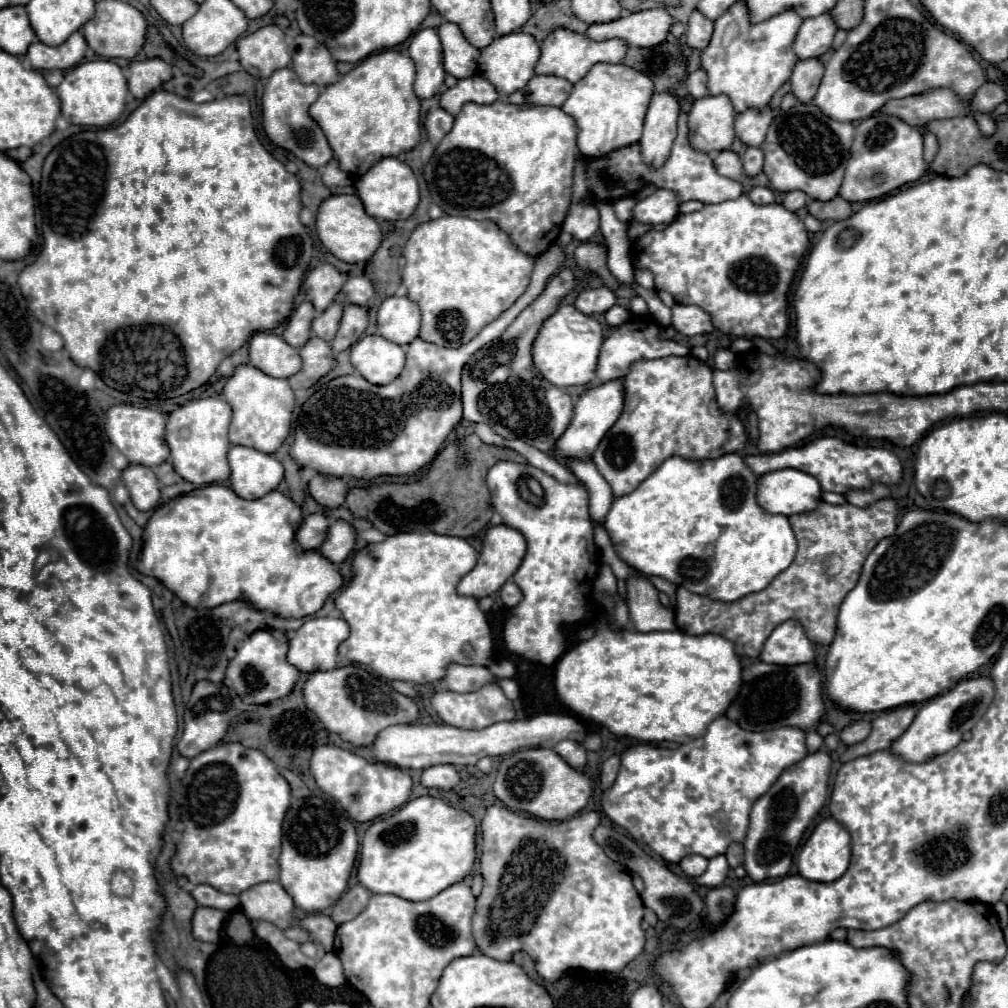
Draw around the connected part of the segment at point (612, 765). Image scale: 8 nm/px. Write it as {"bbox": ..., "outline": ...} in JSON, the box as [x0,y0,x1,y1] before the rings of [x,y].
{"bbox":[600,755,620,787],"outline":[[[612,755],[604,761],[602,765],[602,773],[600,773],[600,781],[602,781],[602,787],[610,787],[610,783],[614,783],[616,775],[618,775],[618,769],[620,769],[620,757],[618,755]]]}

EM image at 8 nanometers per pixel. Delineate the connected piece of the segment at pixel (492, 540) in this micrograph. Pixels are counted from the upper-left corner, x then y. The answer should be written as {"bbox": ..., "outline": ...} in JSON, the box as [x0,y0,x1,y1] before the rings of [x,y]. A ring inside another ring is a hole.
{"bbox":[458,523,526,599],"outline":[[[504,523],[490,527],[484,535],[484,541],[482,541],[480,559],[478,559],[476,567],[468,575],[464,575],[462,581],[458,583],[458,593],[460,595],[474,595],[478,599],[498,593],[498,589],[516,573],[524,555],[526,555],[526,539],[518,529],[508,527]]]}

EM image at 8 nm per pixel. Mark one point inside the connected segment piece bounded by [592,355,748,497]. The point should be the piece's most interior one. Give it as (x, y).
(670, 408)

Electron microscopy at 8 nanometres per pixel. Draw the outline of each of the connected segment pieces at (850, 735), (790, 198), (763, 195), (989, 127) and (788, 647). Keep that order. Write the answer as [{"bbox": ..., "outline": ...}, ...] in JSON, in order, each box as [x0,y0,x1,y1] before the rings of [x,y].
[{"bbox":[838,721,870,745],"outline":[[[854,721],[848,727],[844,727],[842,731],[838,731],[838,737],[842,739],[842,743],[854,745],[854,743],[864,741],[868,737],[868,733],[870,733],[870,723],[868,721]]]},{"bbox":[782,191,808,211],"outline":[[[790,191],[782,205],[790,211],[798,211],[798,209],[804,209],[806,203],[808,203],[808,195],[804,191]]]},{"bbox":[750,187,774,205],"outline":[[[754,187],[750,189],[750,199],[756,203],[756,205],[766,205],[766,203],[774,203],[774,191],[768,189],[768,187]]]},{"bbox":[974,115,996,135],"outline":[[[974,115],[974,119],[976,119],[976,123],[978,123],[978,127],[980,127],[980,131],[984,135],[992,135],[994,133],[996,123],[994,123],[994,119],[990,115]]]},{"bbox":[760,619,814,665],"outline":[[[794,619],[780,623],[766,639],[760,661],[774,665],[800,665],[814,661],[814,643]]]}]

